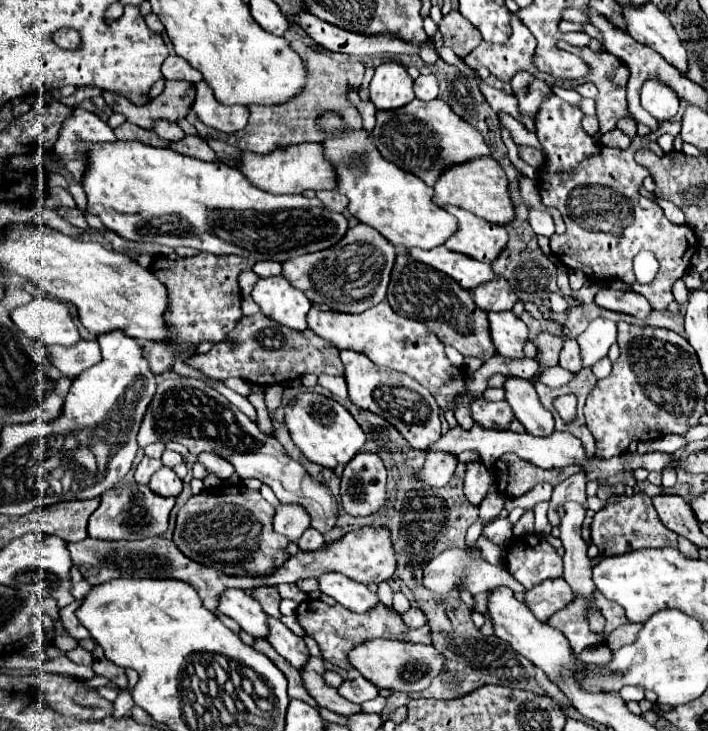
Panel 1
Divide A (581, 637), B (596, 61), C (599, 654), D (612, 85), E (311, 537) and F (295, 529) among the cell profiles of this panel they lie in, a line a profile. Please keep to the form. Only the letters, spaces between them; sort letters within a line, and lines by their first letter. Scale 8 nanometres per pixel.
A
B D
C
E
F

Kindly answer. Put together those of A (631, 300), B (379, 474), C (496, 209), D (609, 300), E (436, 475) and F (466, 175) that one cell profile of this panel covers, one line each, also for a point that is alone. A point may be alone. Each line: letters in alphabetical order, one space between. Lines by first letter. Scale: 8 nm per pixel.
A D
B
C F
E

